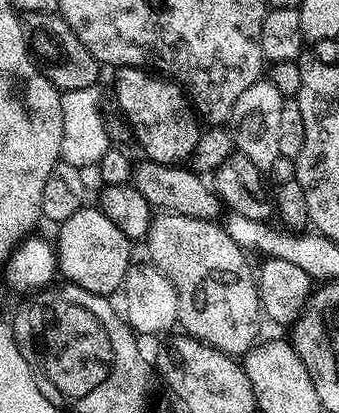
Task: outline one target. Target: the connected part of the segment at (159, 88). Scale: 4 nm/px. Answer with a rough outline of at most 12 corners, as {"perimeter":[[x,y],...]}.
{"perimeter":[[143,67],[113,95],[150,163],[181,165],[202,135],[189,96]]}

